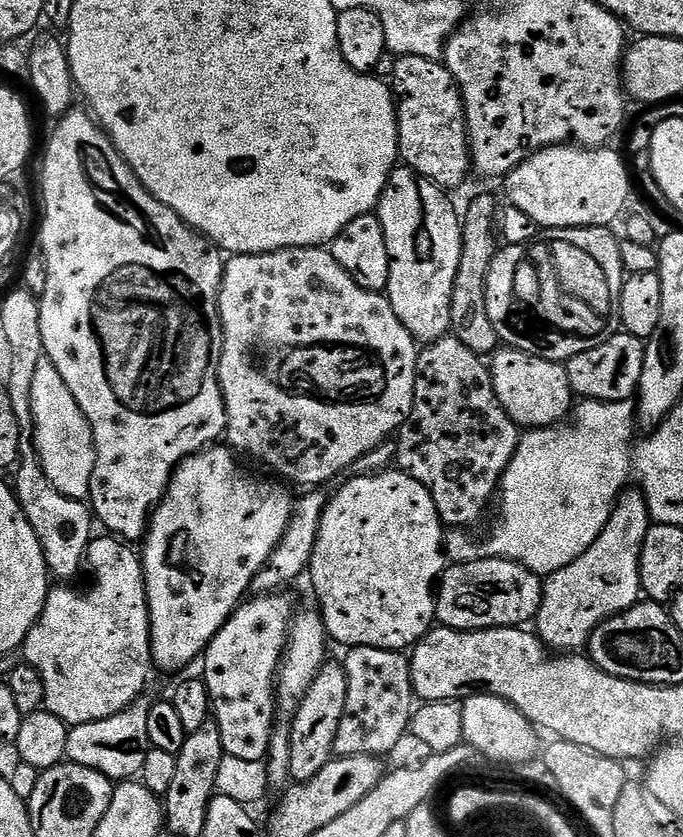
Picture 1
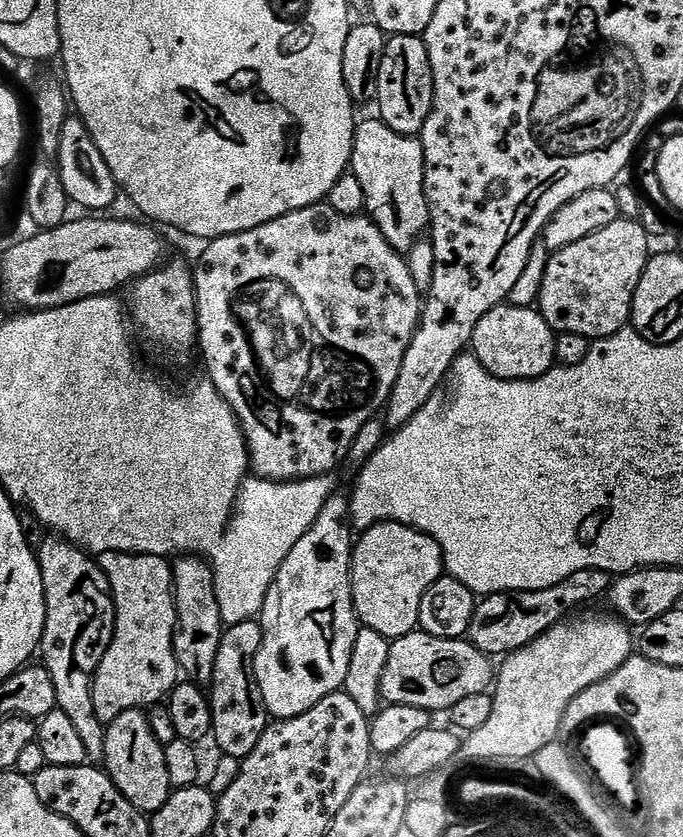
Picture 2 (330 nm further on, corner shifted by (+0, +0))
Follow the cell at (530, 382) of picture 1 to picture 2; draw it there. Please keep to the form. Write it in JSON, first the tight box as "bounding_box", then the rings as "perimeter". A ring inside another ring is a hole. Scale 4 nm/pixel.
{"bounding_box":[470,302,557,380],"perimeter":[[[505,302],[489,310],[478,326],[474,326],[470,352],[492,376],[503,380],[533,380],[557,367],[556,338],[557,333],[535,307],[523,308]]]}

